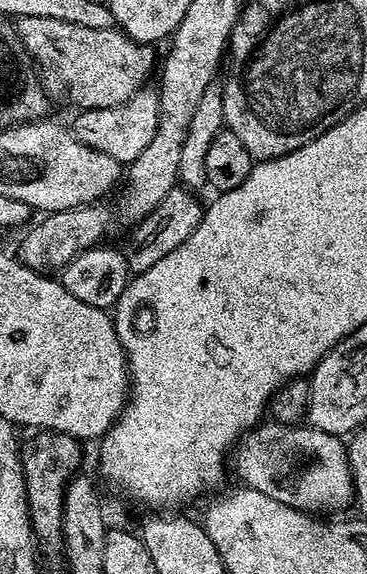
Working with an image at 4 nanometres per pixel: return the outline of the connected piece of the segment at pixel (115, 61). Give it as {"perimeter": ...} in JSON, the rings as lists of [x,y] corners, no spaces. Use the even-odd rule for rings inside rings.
{"perimeter":[[[69,23],[69,43],[61,53],[65,57],[59,59],[57,67],[40,67],[39,75],[50,100],[66,99],[86,111],[114,107],[148,84],[145,82],[153,71],[153,51],[150,44],[137,43],[120,29],[87,29]]]}

